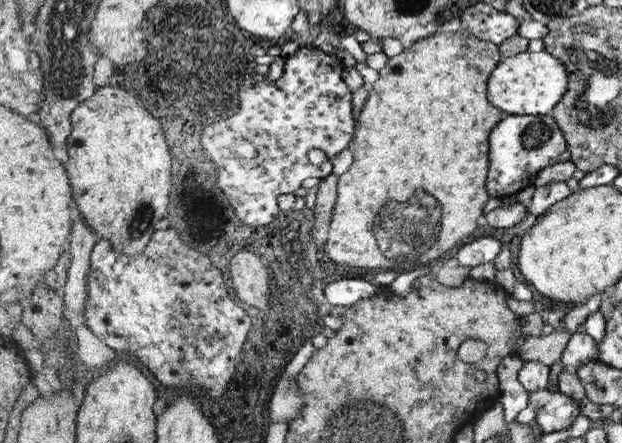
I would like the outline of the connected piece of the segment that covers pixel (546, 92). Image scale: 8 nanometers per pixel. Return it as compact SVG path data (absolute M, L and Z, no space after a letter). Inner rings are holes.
M524 52L503 57L492 71L492 100L505 116L551 115L568 91L568 67L548 52Z

